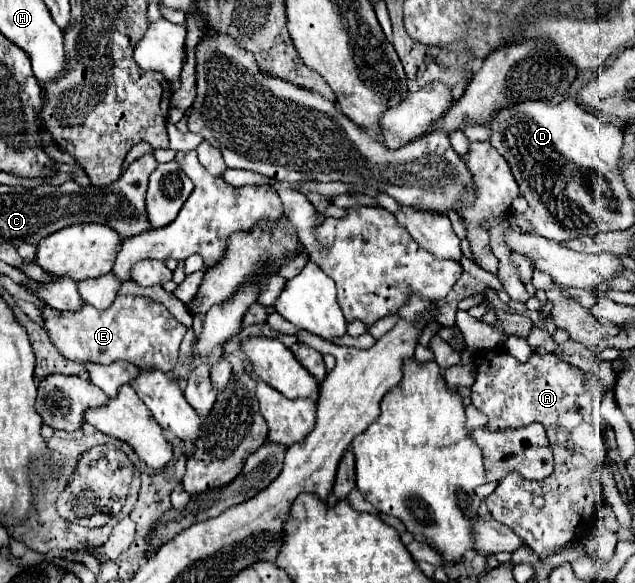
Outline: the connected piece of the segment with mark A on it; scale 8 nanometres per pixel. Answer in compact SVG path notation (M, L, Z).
M496 350L496 352L482 352L474 356L476 366L476 382L472 386L472 404L488 416L486 428L492 432L512 430L520 426L528 426L532 422L540 422L546 428L550 448L554 452L554 472L544 480L524 480L518 472L508 472L500 482L498 488L486 498L486 508L490 514L514 530L524 544L528 544L540 558L560 552L564 546L584 534L582 520L596 520L594 512L604 504L604 490L602 482L594 476L596 470L602 470L608 462L608 452L602 437L603 417L601 412L593 412L593 397L586 388L586 380L582 370L570 366L568 362L558 360L554 354L532 354L526 364L520 364L514 356Z

